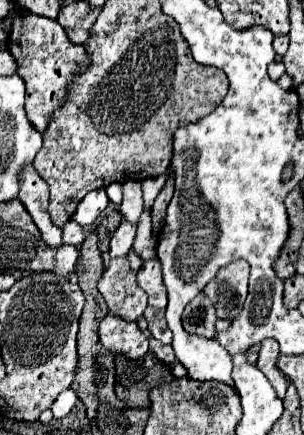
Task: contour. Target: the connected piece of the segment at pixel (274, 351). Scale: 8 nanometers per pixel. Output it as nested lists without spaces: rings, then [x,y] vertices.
[[[268,338],[262,342],[262,348],[260,348],[260,356],[258,356],[258,362],[256,366],[264,372],[264,376],[272,382],[276,394],[280,400],[284,400],[284,394],[286,394],[286,388],[288,388],[288,382],[286,382],[286,376],[276,368],[276,360],[278,360],[278,354],[280,354],[280,348],[278,348],[278,342]]]

